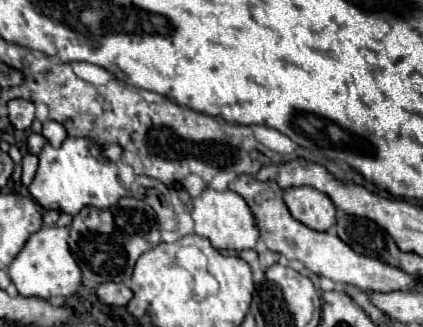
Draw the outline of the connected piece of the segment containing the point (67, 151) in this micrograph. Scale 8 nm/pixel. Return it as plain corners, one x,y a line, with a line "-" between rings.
66,138
60,148
46,144
38,158
38,170
28,192
44,210
58,210
72,216
76,216
84,206
108,210
128,194
118,180
118,166
108,158
94,154
94,144
88,138

